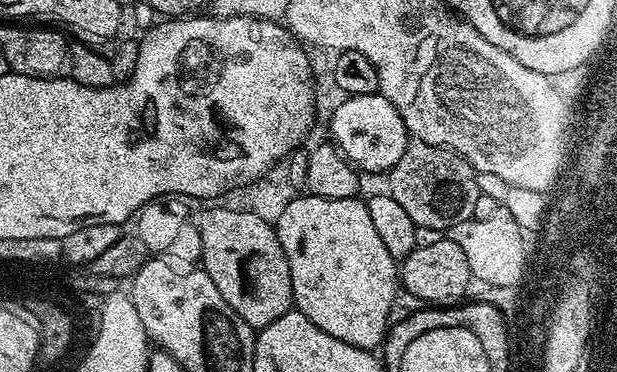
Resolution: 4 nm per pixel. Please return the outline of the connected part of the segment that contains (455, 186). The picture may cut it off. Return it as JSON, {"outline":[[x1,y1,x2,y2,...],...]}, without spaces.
{"outline":[[412,140,402,158,398,158,398,162,386,174,386,192,394,198,394,202,404,207,406,214,410,214,417,229,429,228,432,234,440,234,458,222,473,219,474,202,480,195,476,174,469,160,451,148]]}

